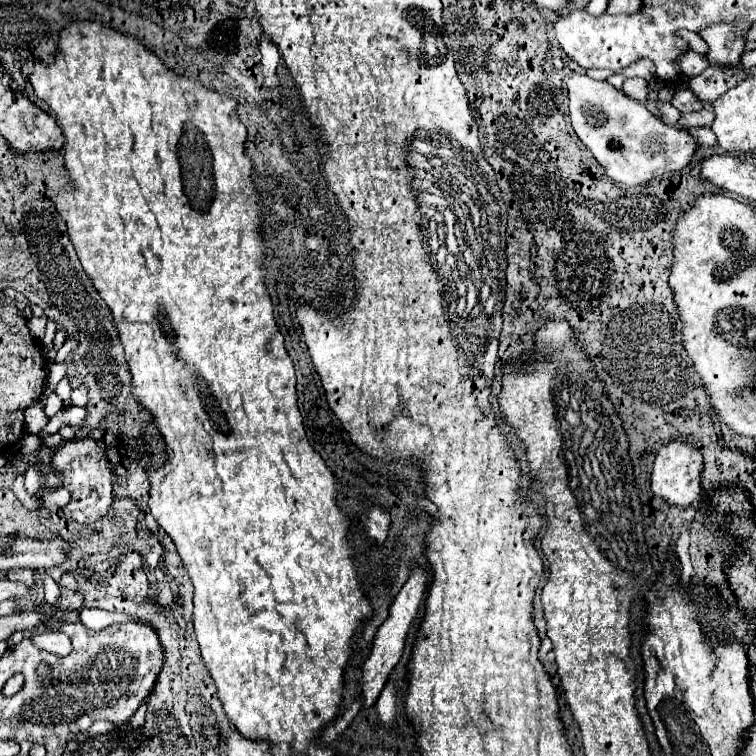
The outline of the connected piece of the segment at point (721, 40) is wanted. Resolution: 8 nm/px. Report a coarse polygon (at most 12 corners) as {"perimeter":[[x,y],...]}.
{"perimeter":[[709,24],[699,36],[711,62],[735,66],[749,26]]}

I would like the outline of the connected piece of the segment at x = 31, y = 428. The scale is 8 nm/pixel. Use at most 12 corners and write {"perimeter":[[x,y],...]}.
{"perimeter":[[43,400],[25,408],[29,434],[37,434],[49,418],[43,412]]}

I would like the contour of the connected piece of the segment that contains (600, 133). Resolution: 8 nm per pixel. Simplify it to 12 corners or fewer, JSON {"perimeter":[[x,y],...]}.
{"perimeter":[[577,72],[575,134],[607,176],[675,176],[697,140]]}

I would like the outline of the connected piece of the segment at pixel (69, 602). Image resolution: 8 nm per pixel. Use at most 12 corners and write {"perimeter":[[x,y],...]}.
{"perimeter":[[61,588],[59,610],[79,610],[81,592]]}

